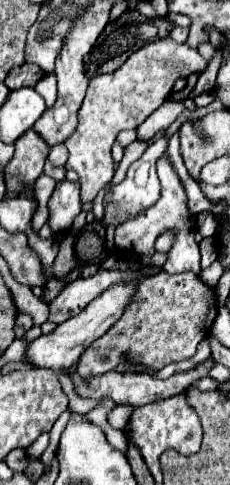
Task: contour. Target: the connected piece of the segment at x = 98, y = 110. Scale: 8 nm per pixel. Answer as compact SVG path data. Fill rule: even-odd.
M164 38L142 46L116 72L100 74L89 81L86 98L78 110L78 128L64 142L70 152L66 166L78 174L82 186L82 204L92 202L112 180L114 160L110 148L116 136L126 128L138 128L172 94L172 86L178 78L188 78L192 72L204 72L206 66L208 62L198 50L178 44L172 38Z

